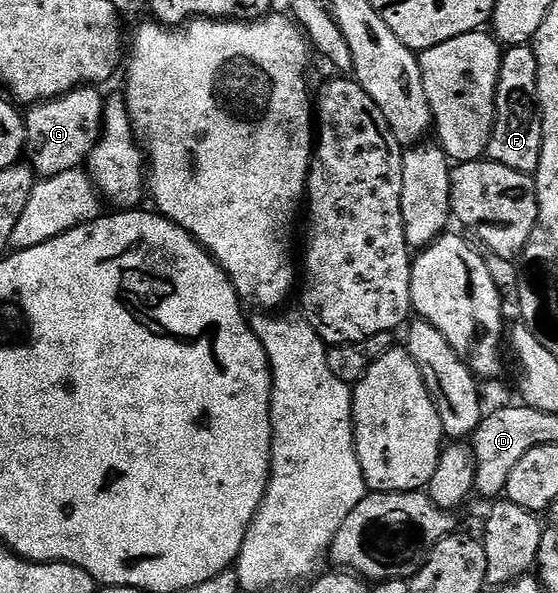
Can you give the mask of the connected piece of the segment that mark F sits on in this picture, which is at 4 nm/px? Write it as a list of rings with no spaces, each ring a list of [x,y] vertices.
[[[533,45],[511,46],[503,53],[500,76],[494,93],[494,127],[485,157],[521,174],[534,175],[542,151],[542,120],[536,109],[538,65]]]

